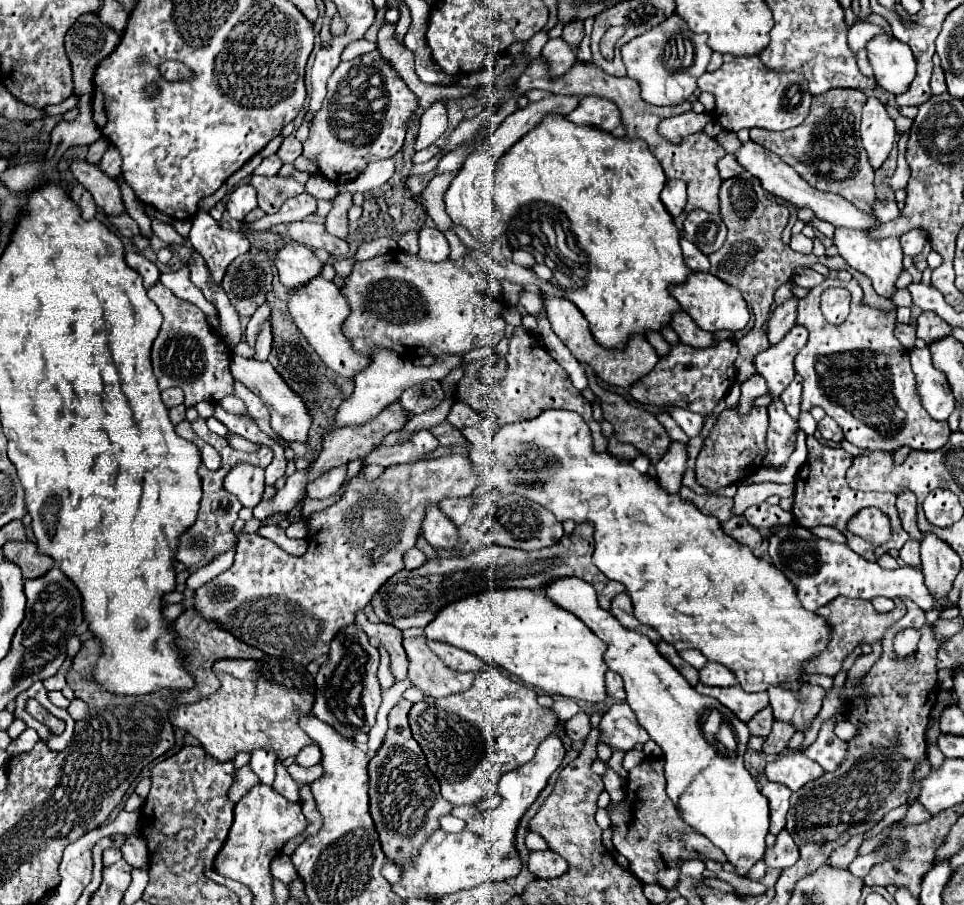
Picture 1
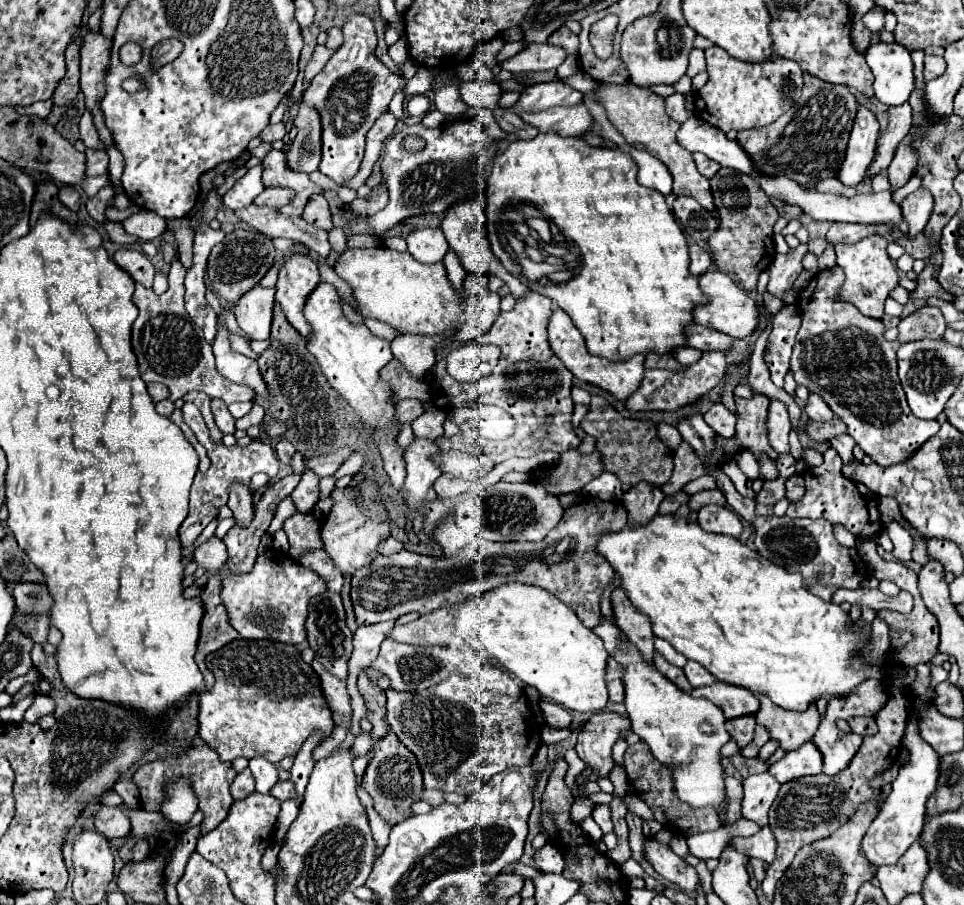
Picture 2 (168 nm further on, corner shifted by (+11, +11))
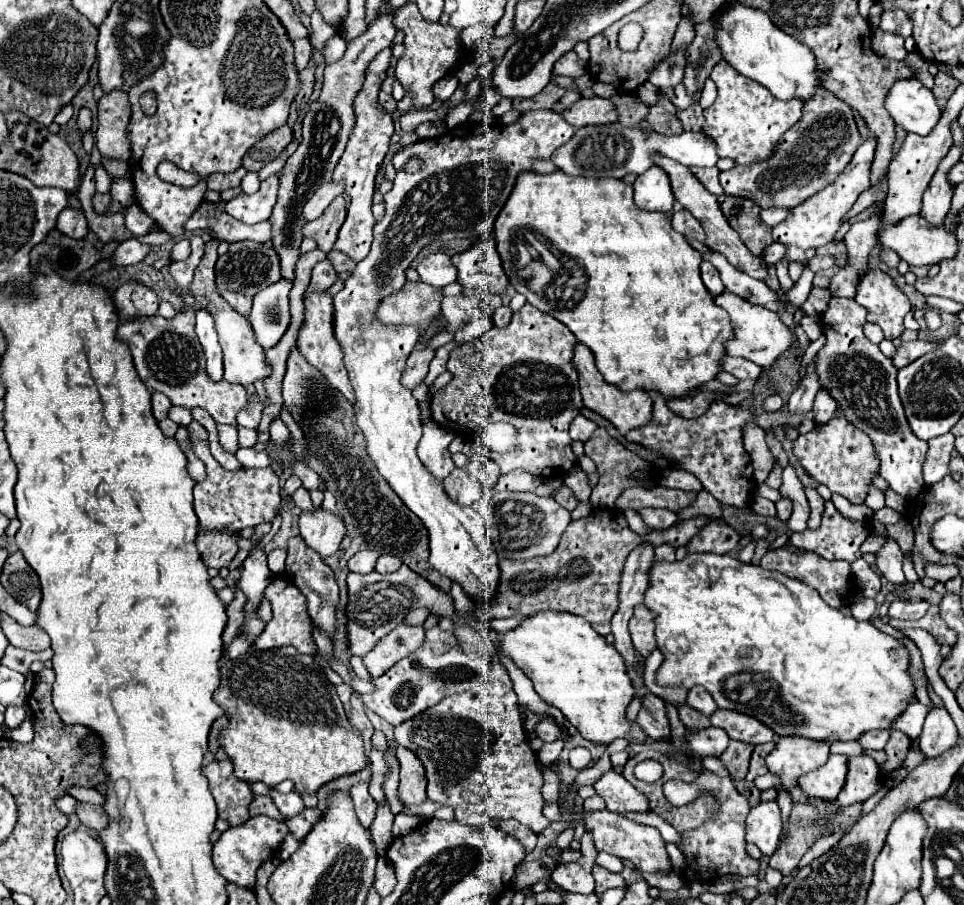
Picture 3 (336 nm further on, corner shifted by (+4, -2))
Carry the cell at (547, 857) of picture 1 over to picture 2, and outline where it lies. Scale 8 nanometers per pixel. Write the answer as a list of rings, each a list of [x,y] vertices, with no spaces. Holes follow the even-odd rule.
[[[548,842],[544,848],[540,848],[534,854],[534,862],[540,870],[550,872],[550,874],[562,874],[564,868],[566,868],[564,852],[554,842]]]

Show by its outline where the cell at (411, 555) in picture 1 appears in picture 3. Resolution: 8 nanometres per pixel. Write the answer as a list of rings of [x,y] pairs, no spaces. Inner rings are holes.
[[[381,555],[379,561],[377,561],[375,571],[379,571],[379,573],[391,573],[391,571],[397,571],[401,567],[401,563],[403,561],[399,557],[395,557],[395,555]]]

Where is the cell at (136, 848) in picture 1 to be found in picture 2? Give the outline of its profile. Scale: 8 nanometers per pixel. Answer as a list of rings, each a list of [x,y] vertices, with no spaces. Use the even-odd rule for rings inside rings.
[[[98,806],[94,814],[94,826],[106,838],[120,838],[130,832],[130,820],[118,806]]]

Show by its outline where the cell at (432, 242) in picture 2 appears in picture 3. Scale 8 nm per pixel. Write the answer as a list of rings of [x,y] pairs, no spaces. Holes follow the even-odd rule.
[[[443,251],[429,253],[421,263],[417,265],[417,273],[423,283],[433,287],[445,287],[457,279],[457,269],[451,263],[451,257]]]

